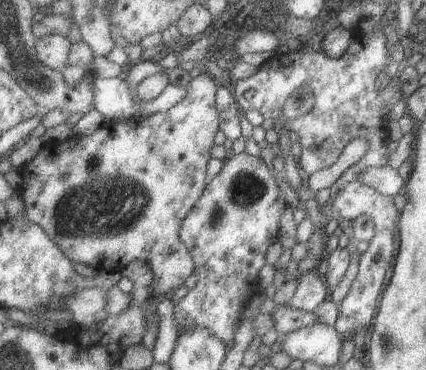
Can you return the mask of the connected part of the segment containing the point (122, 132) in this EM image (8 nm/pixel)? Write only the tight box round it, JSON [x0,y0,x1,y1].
[16,74,219,297]

